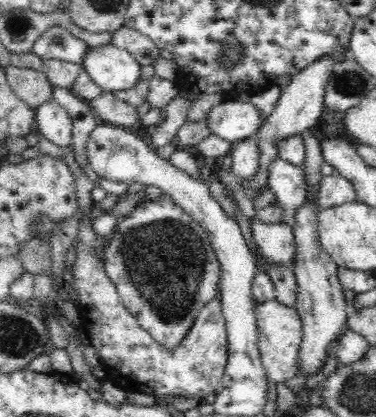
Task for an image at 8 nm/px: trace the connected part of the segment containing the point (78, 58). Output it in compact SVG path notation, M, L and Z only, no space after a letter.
M50 27L32 47L32 53L44 61L62 59L62 61L82 63L86 51L88 45L84 45L80 39L70 35L64 27Z

